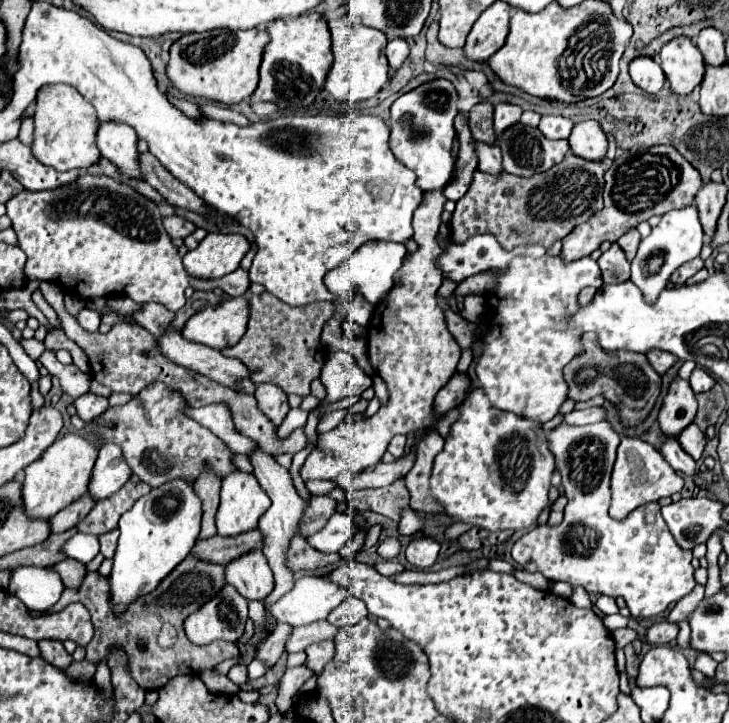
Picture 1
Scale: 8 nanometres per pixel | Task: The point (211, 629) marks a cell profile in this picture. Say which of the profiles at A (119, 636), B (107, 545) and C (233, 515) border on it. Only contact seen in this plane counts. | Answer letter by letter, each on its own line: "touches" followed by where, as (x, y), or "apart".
A: touches (195, 612)
B: apart
C: apart

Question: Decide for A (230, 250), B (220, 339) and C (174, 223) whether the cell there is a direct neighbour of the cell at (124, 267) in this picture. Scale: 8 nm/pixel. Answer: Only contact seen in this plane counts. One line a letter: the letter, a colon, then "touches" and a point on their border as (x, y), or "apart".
A: touches (205, 279)
B: touches (234, 296)
C: touches (165, 229)

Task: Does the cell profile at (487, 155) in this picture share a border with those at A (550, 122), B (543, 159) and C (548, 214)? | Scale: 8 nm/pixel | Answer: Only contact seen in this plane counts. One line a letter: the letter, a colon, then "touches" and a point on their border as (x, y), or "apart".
A: apart
B: touches (501, 155)
C: touches (487, 172)

